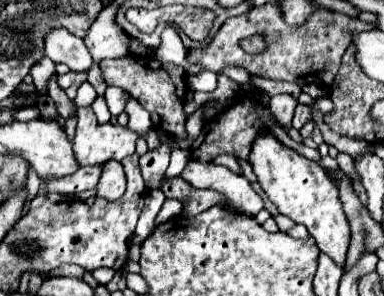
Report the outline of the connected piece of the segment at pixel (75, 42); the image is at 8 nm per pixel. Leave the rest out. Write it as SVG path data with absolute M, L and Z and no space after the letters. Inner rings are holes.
M65 27L49 29L45 33L45 55L53 63L65 63L73 71L87 71L93 65L83 39L75 37Z

